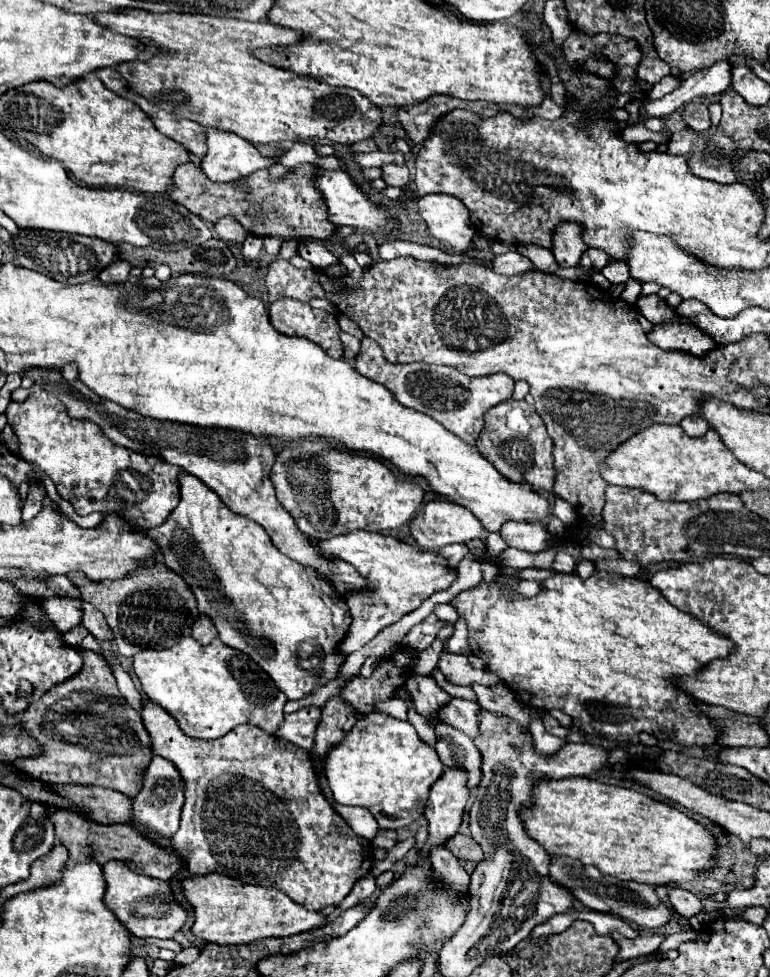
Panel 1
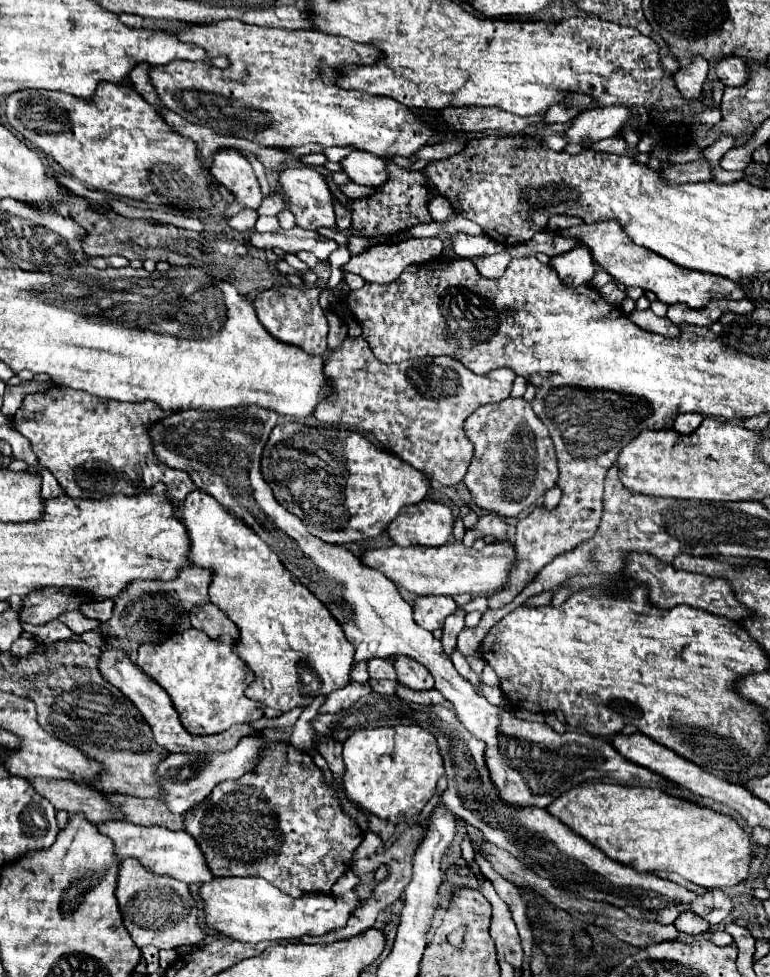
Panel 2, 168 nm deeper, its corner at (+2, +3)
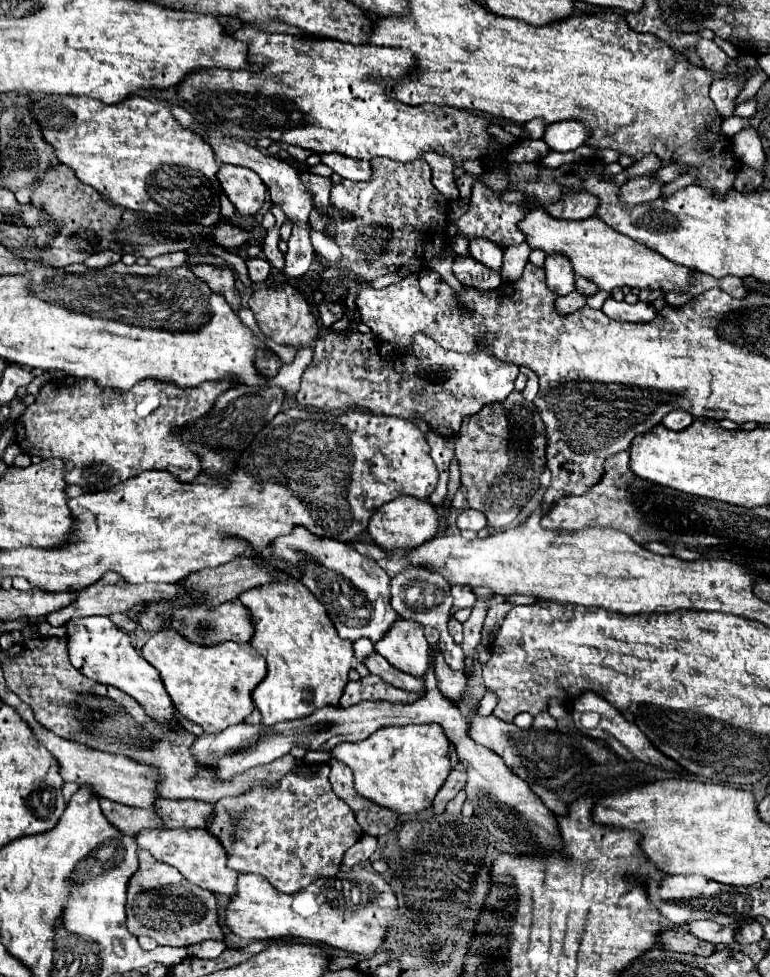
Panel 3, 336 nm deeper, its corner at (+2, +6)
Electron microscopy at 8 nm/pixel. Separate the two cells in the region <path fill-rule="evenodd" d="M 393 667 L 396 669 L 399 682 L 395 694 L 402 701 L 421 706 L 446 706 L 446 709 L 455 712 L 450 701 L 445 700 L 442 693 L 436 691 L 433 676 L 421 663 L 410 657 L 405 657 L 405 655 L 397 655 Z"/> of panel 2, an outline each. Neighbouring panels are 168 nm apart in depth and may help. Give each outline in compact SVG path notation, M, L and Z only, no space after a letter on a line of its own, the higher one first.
M397 655L393 667L398 674L397 681L402 686L418 691L435 688L433 676L415 659L405 657L405 655Z
M399 684L396 695L402 699L402 701L407 701L407 703L415 703L416 705L429 706L429 705L440 705L446 706L446 709L455 712L454 706L450 704L450 701L445 700L442 693L436 691L436 688L431 690L412 690L409 687L402 686Z

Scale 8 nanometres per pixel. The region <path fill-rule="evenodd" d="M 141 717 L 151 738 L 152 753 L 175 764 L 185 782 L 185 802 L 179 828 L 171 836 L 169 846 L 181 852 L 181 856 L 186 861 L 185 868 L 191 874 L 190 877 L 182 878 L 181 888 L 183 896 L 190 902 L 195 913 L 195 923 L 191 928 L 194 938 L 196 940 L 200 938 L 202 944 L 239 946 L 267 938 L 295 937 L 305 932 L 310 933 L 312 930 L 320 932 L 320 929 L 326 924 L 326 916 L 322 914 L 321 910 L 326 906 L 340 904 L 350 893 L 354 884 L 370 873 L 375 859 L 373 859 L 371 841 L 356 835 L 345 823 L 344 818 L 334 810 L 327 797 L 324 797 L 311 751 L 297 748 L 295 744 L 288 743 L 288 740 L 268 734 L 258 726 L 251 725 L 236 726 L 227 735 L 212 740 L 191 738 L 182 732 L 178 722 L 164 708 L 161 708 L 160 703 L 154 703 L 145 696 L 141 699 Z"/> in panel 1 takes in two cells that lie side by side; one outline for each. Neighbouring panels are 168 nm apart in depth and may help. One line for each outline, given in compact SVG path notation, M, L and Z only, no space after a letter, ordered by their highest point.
M145 696L141 699L141 717L151 738L152 753L162 756L162 758L166 758L175 764L185 782L185 802L181 812L179 828L171 836L169 846L181 852L181 856L186 861L185 868L191 875L218 873L247 884L274 886L274 888L285 892L291 900L301 906L310 910L321 911L326 906L340 904L350 893L354 884L370 873L375 861L371 841L356 835L349 825L345 823L344 818L334 810L327 797L324 797L323 789L320 789L317 769L311 751L297 748L295 744L288 743L288 740L268 734L258 726L251 725L236 726L227 735L212 740L191 738L182 732L178 722L164 708L161 708L160 703L154 703L153 700Z
M212 873L182 878L183 896L195 913L192 935L200 943L246 945L267 938L295 937L312 930L320 932L326 924L321 911L310 910L291 900L274 886L247 884L240 880Z

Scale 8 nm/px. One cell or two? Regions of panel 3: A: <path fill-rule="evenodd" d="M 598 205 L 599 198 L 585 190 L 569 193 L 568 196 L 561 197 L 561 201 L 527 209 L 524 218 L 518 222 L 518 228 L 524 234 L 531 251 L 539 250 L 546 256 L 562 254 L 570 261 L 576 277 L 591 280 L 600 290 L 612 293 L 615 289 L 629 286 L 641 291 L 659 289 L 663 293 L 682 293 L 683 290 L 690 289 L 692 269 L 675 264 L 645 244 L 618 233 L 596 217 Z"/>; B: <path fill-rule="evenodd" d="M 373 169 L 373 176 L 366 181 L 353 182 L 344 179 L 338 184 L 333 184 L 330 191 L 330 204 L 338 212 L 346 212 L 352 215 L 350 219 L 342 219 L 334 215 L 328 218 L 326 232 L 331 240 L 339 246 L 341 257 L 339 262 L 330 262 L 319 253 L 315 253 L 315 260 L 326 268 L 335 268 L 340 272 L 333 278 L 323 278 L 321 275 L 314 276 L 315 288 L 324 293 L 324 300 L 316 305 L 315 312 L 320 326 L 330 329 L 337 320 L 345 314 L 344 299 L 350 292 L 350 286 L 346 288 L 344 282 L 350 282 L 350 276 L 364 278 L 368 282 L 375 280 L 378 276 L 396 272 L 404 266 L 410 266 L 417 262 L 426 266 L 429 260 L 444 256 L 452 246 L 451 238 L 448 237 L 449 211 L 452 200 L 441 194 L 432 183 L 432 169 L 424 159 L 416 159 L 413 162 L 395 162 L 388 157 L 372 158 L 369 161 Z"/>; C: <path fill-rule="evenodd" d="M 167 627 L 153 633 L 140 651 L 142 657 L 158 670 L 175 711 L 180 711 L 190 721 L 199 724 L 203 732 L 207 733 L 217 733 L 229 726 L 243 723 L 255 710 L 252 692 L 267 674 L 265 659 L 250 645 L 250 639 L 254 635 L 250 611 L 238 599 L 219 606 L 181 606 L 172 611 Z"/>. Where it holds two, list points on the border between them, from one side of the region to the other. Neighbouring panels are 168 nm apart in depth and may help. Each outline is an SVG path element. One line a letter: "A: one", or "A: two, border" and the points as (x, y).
A: two, border (544, 206), (545, 210), (553, 217), (567, 220), (583, 219), (590, 215), (595, 215)
B: one
C: two, border (168, 628), (177, 631), (188, 641), (200, 645), (217, 644), (227, 640), (249, 643)

